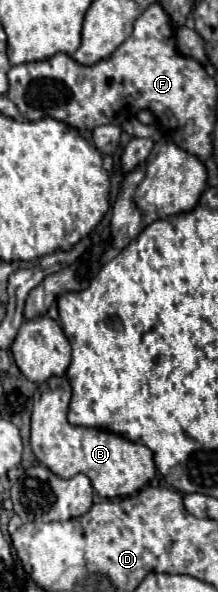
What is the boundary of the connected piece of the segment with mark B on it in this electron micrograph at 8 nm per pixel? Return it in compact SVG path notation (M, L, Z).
M65 376L49 378L47 382L39 384L35 392L35 406L31 416L31 448L41 464L45 464L53 474L61 478L85 474L91 480L97 494L105 498L129 496L155 478L157 468L153 452L147 446L135 444L115 432L69 424L69 402L71 386Z

